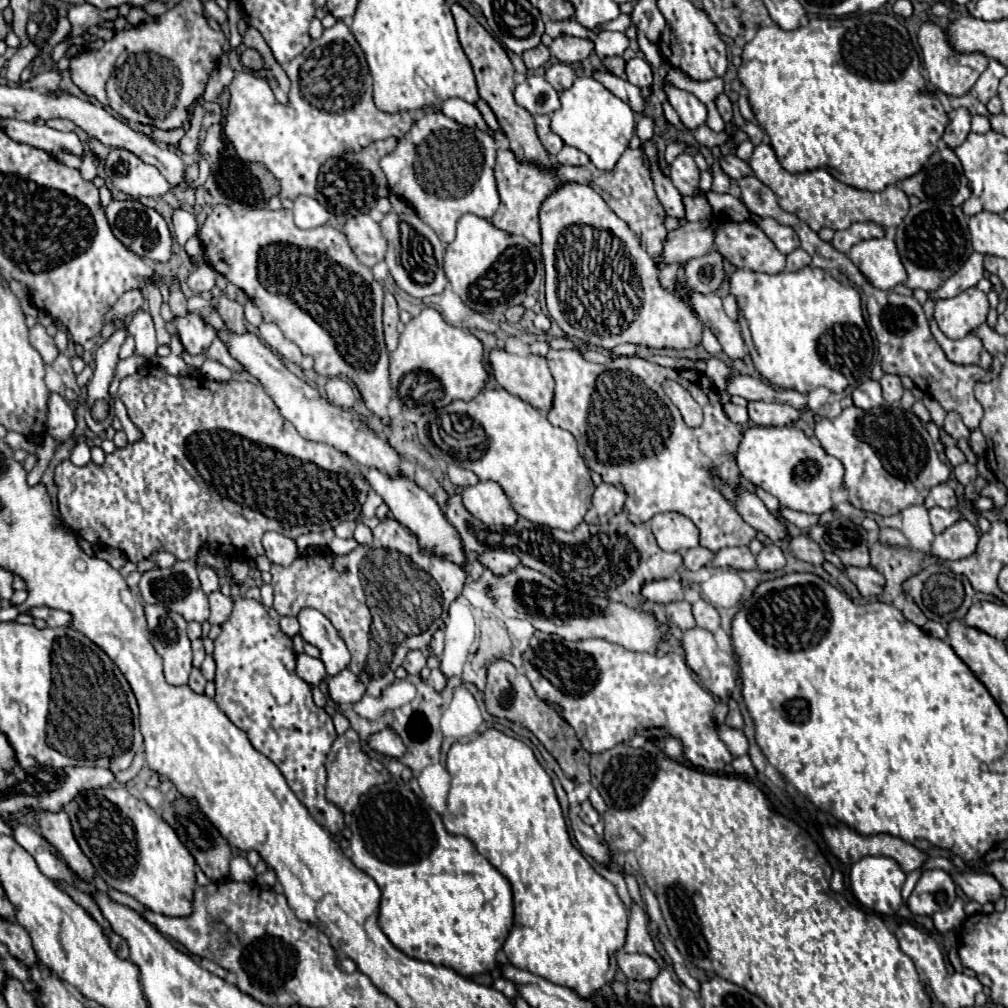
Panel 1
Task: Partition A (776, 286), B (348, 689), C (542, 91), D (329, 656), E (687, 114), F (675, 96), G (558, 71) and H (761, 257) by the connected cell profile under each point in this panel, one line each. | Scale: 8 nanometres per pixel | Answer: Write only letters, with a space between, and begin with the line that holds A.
A
B
C
D
E F
G
H

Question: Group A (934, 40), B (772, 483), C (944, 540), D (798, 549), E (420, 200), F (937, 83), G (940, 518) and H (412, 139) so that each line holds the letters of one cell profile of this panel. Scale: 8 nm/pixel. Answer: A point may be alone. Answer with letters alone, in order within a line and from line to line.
A F
B
C
D
E H
G

